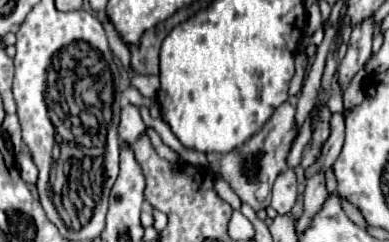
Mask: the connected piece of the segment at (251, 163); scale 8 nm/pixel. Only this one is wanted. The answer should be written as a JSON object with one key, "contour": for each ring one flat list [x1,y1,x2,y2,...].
{"contour":[[283,103,257,135,253,135,249,141,245,141,235,151,221,155,219,161,213,163,213,169,215,169,217,177,221,177,223,181,227,181,231,185,231,189,239,195,239,199,243,203,247,203,255,211,265,209,269,205,269,199,259,201,255,197,255,193,261,185,273,185,277,175,281,175,283,171,289,169,287,155,289,155,291,143,295,141,297,133,299,133,299,127,295,127,295,107,291,103]]}

